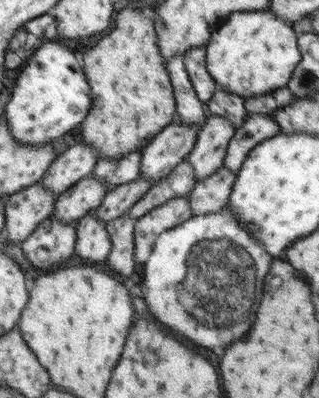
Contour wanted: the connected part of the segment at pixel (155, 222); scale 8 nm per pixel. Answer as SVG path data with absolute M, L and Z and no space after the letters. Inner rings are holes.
M189 197L175 198L136 220L136 262L146 262L162 232L182 224L194 214Z

